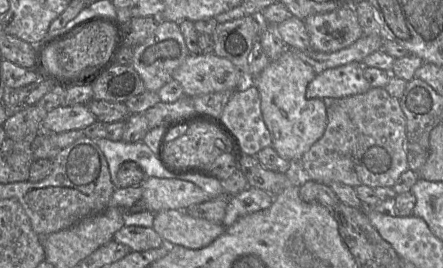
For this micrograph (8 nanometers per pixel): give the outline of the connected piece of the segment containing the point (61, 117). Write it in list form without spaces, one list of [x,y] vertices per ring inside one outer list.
[[[87,104],[61,105],[49,111],[42,126],[55,133],[84,129],[97,120]]]

